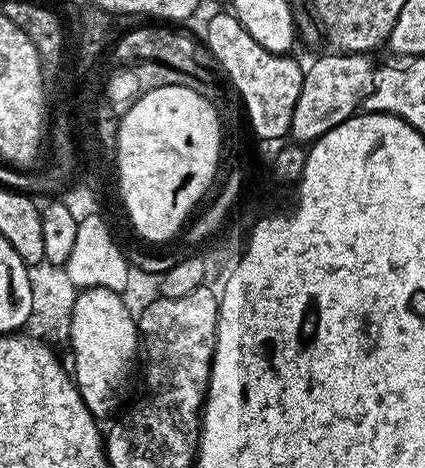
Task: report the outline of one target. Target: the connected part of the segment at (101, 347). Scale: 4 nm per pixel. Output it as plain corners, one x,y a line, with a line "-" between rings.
105,288
83,289
76,297
66,329
66,337
72,343
70,368
76,386
86,406
97,418
110,415
123,402
128,383
132,380
132,371
138,368
141,341
137,317
124,305
124,298
121,293

